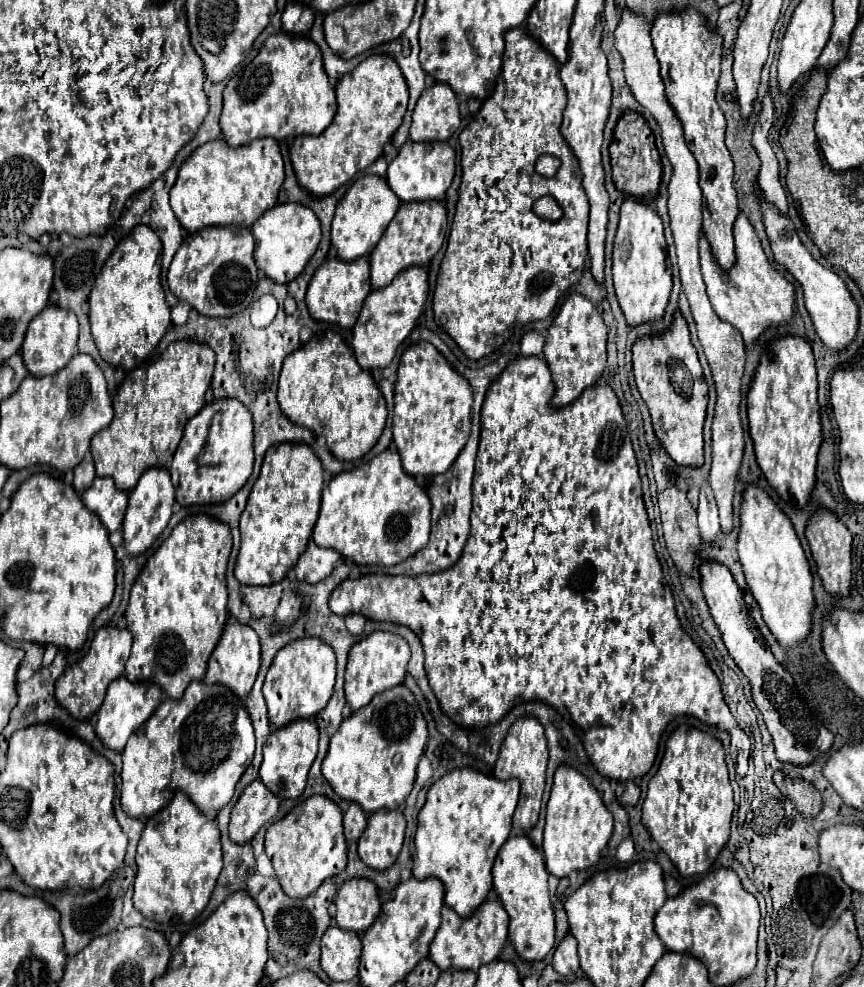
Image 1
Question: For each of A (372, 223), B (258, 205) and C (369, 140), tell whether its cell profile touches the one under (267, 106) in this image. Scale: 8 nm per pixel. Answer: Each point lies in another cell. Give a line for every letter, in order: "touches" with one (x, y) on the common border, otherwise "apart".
A: apart
B: touches (250, 141)
C: touches (331, 120)

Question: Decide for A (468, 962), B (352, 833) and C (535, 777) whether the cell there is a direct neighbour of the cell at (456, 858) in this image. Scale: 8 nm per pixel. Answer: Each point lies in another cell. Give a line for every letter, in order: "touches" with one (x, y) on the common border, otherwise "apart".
A: touches (459, 914)
B: apart
C: touches (518, 793)

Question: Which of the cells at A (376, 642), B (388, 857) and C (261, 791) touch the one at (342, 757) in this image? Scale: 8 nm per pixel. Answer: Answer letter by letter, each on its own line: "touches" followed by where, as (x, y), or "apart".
A: touches (376, 695)
B: touches (385, 810)
C: apart

